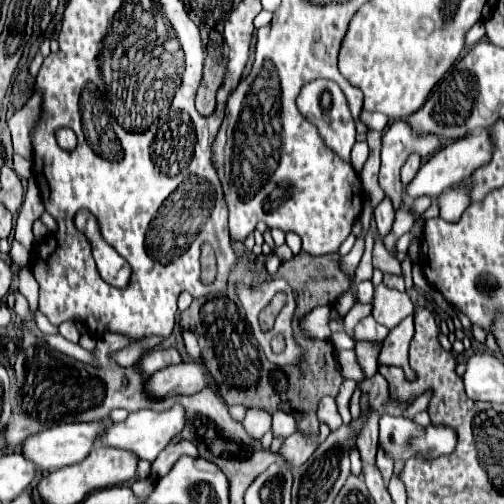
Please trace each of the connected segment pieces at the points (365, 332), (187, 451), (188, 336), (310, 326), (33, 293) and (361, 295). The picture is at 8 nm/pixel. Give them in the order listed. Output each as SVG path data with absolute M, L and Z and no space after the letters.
M370 315L370 317L364 317L362 321L358 321L354 333L356 333L356 341L364 341L366 339L366 341L382 343L384 335L388 335L388 329L382 327L382 325L378 325L376 319Z
M188 441L170 443L170 445L152 461L152 475L154 475L154 477L164 477L164 475L172 469L172 463L176 463L176 459L178 459L180 455L192 455L192 457L196 457L196 455L198 455L196 445L194 445L194 443L188 443Z
M184 331L182 333L184 344L186 346L186 349L188 353L195 358L201 357L201 351L198 345L198 342L196 341L196 336L189 331Z
M316 307L316 311L308 313L308 319L302 319L302 329L316 339L328 339L330 327L328 323L332 319L342 319L342 315L334 307Z
M30 267L20 269L20 273L18 273L18 289L28 299L28 305L30 305L30 311L32 311L32 319L34 319L34 313L38 309L38 287L36 287L36 281L32 279Z
M370 281L358 283L358 301L368 303L368 301L372 301L372 297L374 297L374 285Z

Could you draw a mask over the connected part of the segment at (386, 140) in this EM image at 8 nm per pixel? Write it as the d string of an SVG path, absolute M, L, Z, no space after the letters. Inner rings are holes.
M394 121L390 129L382 135L382 167L380 167L380 187L392 199L394 209L400 207L402 201L402 183L400 183L400 167L404 159L416 151L422 157L432 155L440 145L436 135L414 137L408 131L406 121Z

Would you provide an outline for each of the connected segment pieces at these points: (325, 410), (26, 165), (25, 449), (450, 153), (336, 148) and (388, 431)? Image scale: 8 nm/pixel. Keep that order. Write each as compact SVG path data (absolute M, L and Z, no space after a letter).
M322 397L320 403L318 403L318 421L320 423L326 423L330 427L330 431L336 431L338 427L342 427L342 417L336 409L336 403L332 397Z
M14 155L14 171L16 171L20 177L28 179L28 177L32 175L32 161L28 161L28 159L20 157L20 155Z
M64 423L48 427L46 431L38 431L22 441L22 455L36 465L38 471L56 471L66 465L80 463L94 447L96 435L104 429L104 423Z
M482 129L478 133L472 133L472 135L466 135L464 139L458 139L446 147L442 147L440 151L436 151L426 163L420 165L416 177L406 185L406 195L410 199L416 199L416 197L438 197L442 191L446 191L448 187L456 185L458 181L466 179L474 167L480 167L484 163L488 163L492 155L492 143L488 139L488 131Z
M314 79L314 81L310 81L308 85L302 87L302 91L300 91L298 99L296 99L296 105L298 105L300 113L302 113L310 123L316 125L316 129L318 129L324 145L326 145L328 149L332 149L340 159L350 161L352 147L356 141L355 120L352 115L350 115L350 109L348 109L348 105L346 105L344 95L340 95L340 93L336 95L334 89L336 89L336 87L334 87L334 81Z
M382 415L380 417L380 443L384 445L384 449L388 451L388 455L394 461L396 459L408 461L416 453L422 453L422 455L428 455L428 459L434 459L434 457L452 453L452 449L456 447L456 433L444 425L430 425L426 429L422 429L410 419L394 417L394 415Z

